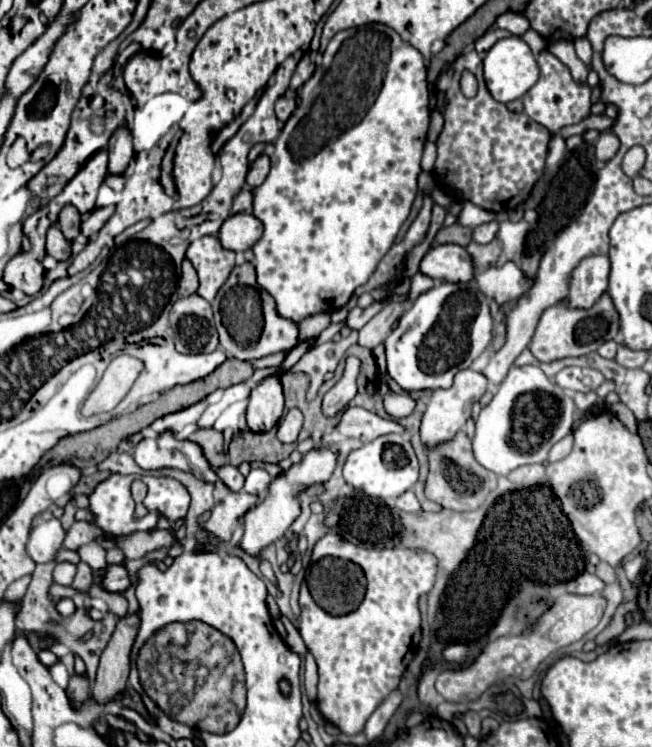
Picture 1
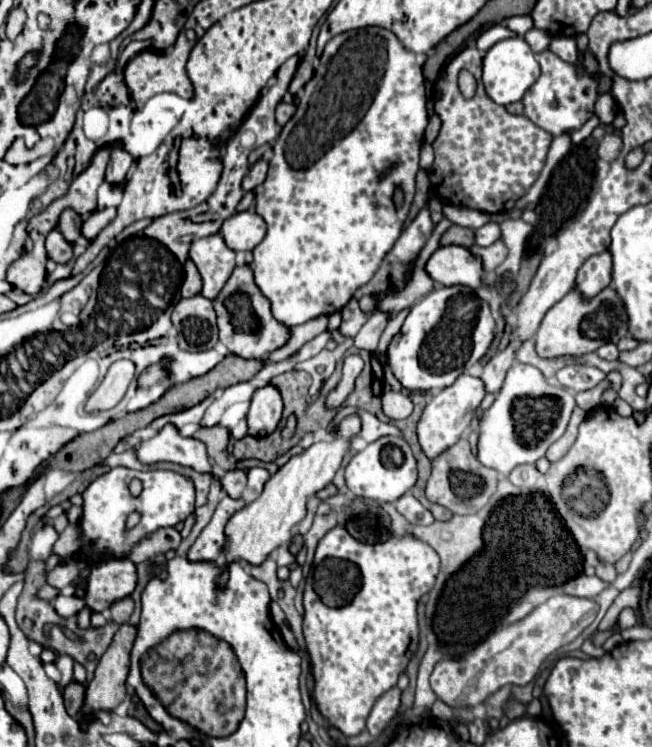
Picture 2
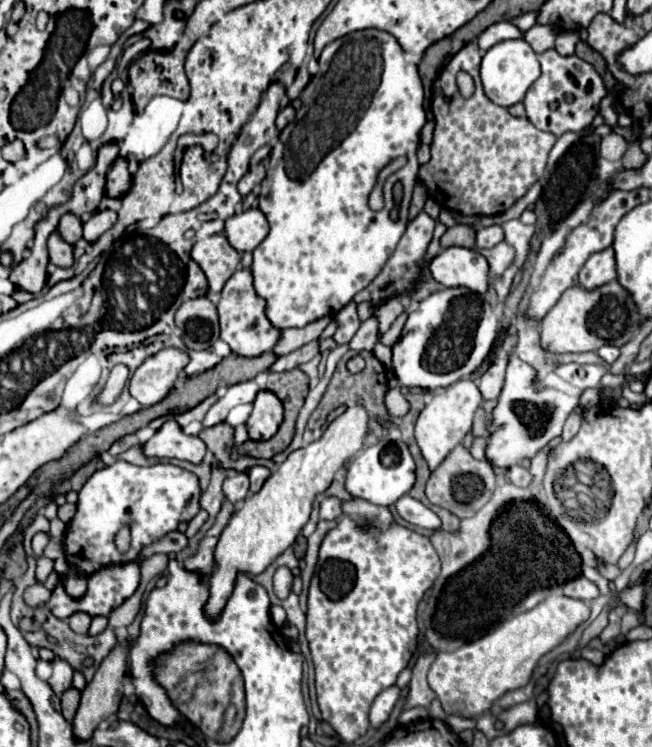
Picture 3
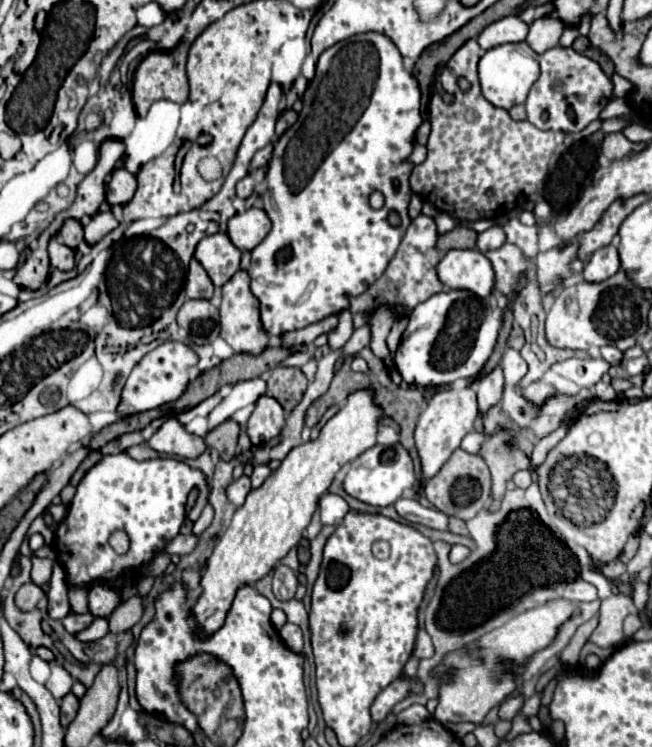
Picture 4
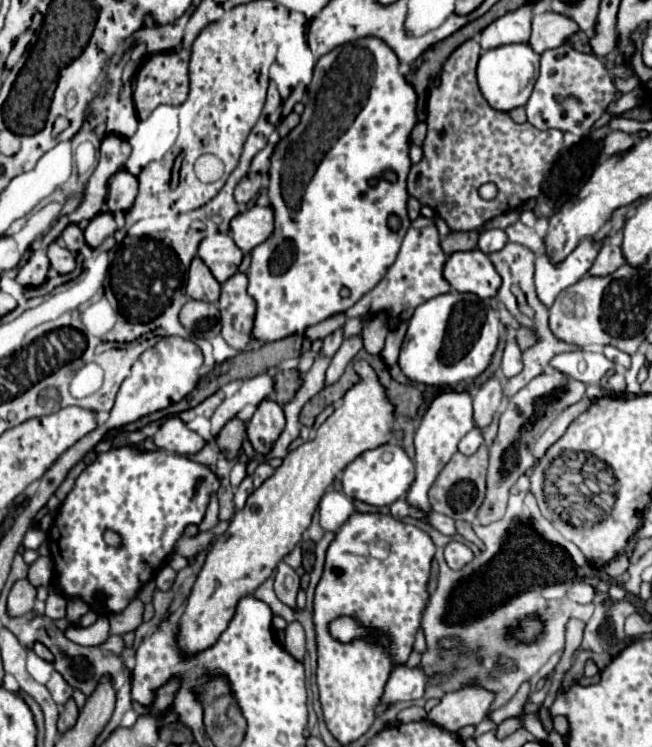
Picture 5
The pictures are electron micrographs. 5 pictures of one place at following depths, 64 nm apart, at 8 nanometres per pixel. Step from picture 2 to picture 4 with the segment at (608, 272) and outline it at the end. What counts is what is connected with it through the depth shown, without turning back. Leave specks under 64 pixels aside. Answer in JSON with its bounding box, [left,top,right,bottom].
[582,244,620,282]

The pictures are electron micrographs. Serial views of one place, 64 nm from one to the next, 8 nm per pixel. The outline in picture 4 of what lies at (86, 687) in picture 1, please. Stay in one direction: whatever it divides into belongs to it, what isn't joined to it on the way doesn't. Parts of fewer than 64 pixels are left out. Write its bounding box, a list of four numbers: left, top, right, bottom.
[60,692,78,728]

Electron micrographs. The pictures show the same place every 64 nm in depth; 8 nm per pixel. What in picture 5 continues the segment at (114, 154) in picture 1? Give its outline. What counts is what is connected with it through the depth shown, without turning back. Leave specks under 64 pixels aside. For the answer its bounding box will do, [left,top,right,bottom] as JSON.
[108,170,138,212]

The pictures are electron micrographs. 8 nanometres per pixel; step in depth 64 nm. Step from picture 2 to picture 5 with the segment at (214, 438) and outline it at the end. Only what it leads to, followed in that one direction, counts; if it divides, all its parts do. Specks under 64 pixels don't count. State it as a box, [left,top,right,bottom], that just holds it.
[216,418,246,460]

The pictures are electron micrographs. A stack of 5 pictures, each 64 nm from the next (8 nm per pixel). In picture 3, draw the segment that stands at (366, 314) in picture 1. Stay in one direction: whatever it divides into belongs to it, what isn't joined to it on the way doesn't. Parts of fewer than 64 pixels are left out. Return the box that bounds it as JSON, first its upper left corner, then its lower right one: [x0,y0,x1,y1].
[334,302,360,344]

